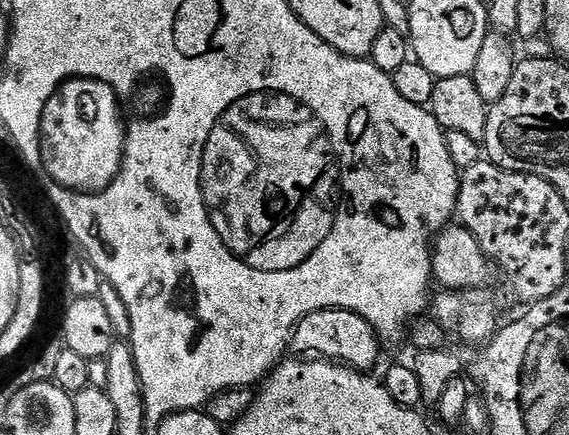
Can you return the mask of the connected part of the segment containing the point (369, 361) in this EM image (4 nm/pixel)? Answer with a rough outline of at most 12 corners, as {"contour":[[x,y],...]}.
{"contour":[[320,309],[297,324],[297,355],[373,371],[376,331],[349,309]]}

